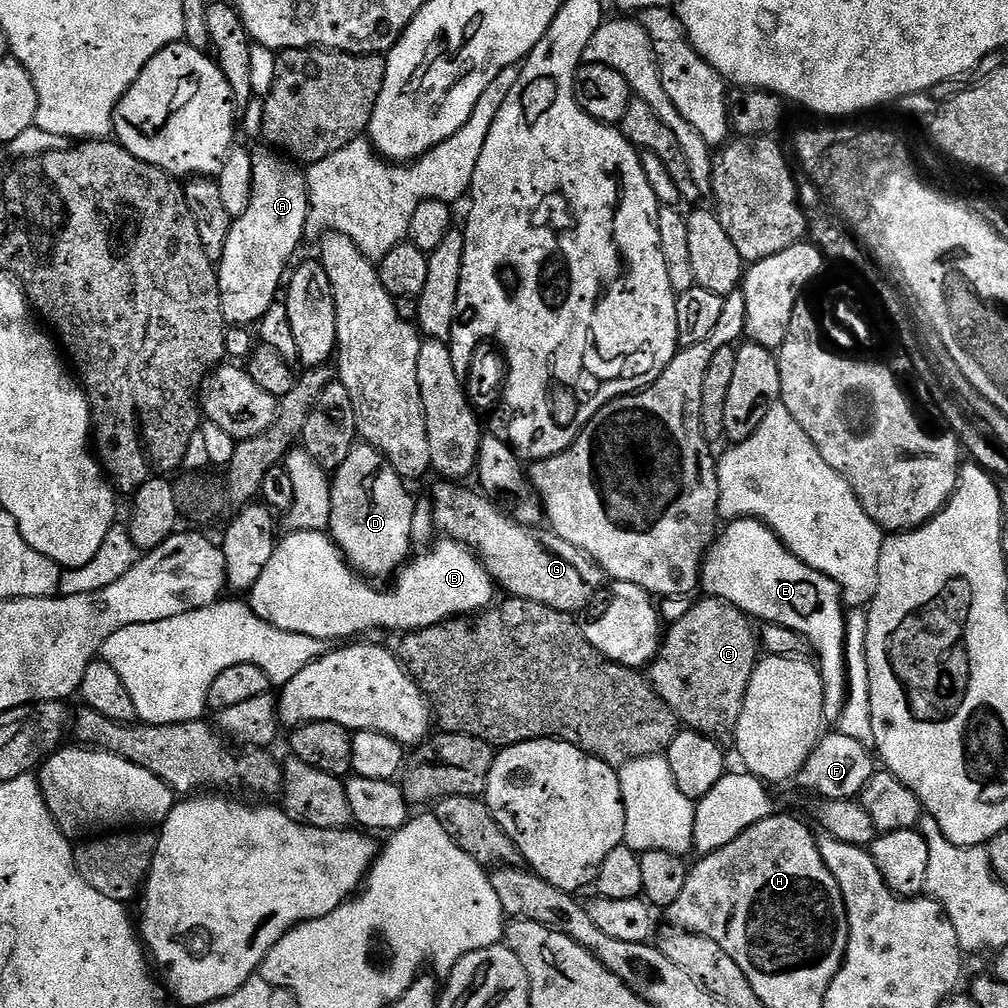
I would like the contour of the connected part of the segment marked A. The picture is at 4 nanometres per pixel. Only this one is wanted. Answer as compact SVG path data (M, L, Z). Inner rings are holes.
M263 147L251 149L254 178L250 206L246 206L246 214L233 219L226 250L218 261L222 314L232 326L255 325L270 310L278 298L276 291L280 283L281 288L285 283L296 247L306 240L308 178L305 169L277 149Z

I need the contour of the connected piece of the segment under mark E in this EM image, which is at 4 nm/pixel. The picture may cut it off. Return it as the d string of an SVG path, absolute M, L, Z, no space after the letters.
M733 520L727 527L704 557L700 573L703 595L730 602L757 621L786 626L803 636L809 649L816 651L824 687L825 721L839 721L848 698L844 593L829 576L802 563L763 520Z

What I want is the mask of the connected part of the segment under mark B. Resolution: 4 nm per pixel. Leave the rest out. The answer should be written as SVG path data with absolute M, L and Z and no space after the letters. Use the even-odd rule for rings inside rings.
M292 530L289 533L285 540L283 537L277 543L270 562L266 562L266 570L262 570L262 578L254 582L250 593L253 614L278 626L278 630L286 630L290 634L306 634L310 638L329 642L348 642L353 638L363 637L360 636L363 632L372 632L375 628L385 628L388 632L400 632L399 634L417 632L419 628L443 624L446 620L479 614L493 603L494 581L491 571L467 544L460 544L454 539L437 539L427 552L418 555L420 557L417 560L409 559L395 573L396 585L383 591L375 588L371 579L361 576L353 569L327 531Z

